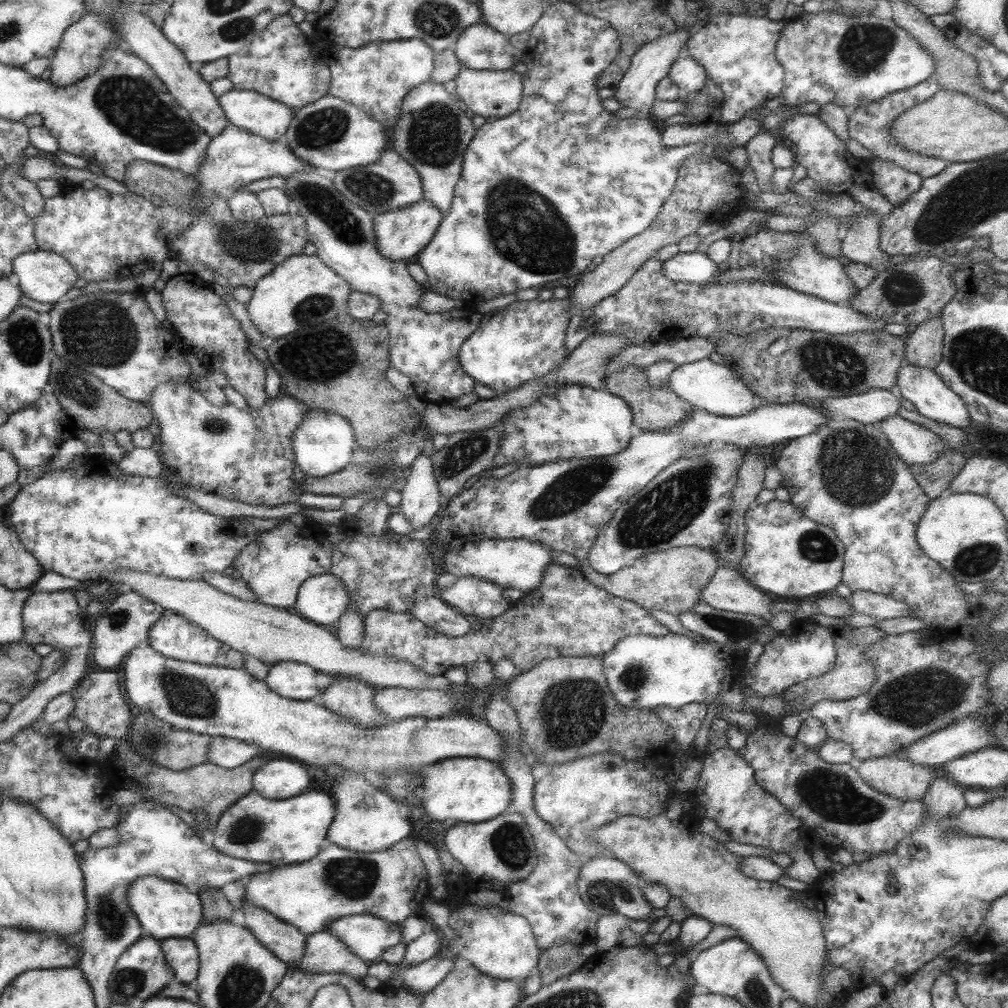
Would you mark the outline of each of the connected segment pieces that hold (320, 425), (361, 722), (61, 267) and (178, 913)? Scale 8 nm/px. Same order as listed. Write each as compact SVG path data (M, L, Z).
M308 410L306 418L292 434L294 462L305 476L324 478L344 470L352 463L352 454L357 444L352 425L340 414L330 410Z
M356 678L332 680L332 684L322 692L323 706L356 726L376 728L388 721L378 714L378 709L374 705L376 690L374 686Z
M45 250L19 254L13 261L13 273L20 281L22 295L44 304L64 299L79 279L64 255Z
M154 876L138 878L132 882L128 887L128 904L142 926L143 935L159 941L168 938L186 938L198 928L203 918L198 894L182 884Z

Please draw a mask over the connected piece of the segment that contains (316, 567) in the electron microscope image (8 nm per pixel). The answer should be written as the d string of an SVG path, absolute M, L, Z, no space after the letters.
M289 518L276 527L262 531L259 537L237 553L231 567L252 589L258 602L288 610L294 606L302 583L316 575L330 573L332 550L322 550L316 538L306 538L304 527L294 525Z

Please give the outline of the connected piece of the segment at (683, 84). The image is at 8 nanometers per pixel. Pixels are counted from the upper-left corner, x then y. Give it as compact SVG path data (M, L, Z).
M678 58L670 68L668 76L683 94L706 89L705 69L692 58Z

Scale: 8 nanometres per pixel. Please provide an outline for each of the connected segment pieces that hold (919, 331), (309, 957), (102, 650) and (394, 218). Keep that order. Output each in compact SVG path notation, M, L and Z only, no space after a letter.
M932 317L911 329L905 342L905 364L935 369L942 360L943 339L941 317Z
M324 930L306 935L304 956L294 962L304 973L328 974L340 972L356 982L363 982L369 963L348 949L336 935Z
M134 591L121 593L95 621L92 662L104 670L116 671L120 662L128 656L133 648L136 648L142 641L148 640L150 627L158 621L162 613L163 608L160 605Z
M424 199L410 206L374 215L374 236L376 236L378 252L390 261L407 262L424 250L438 230L438 225L443 218L444 214Z

